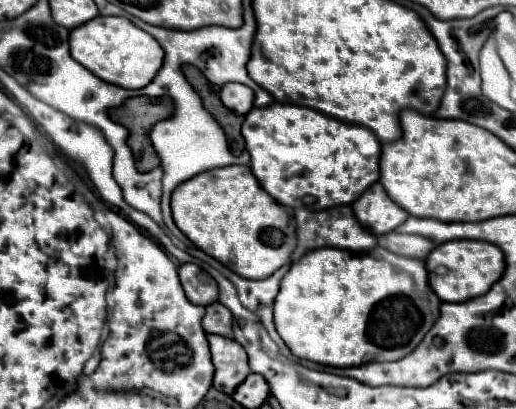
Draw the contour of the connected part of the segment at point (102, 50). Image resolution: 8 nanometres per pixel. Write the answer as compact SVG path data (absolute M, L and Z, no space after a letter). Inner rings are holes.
M97 16L95 20L71 30L69 44L71 56L81 66L101 80L129 90L147 86L163 66L163 48L157 40L121 16Z

